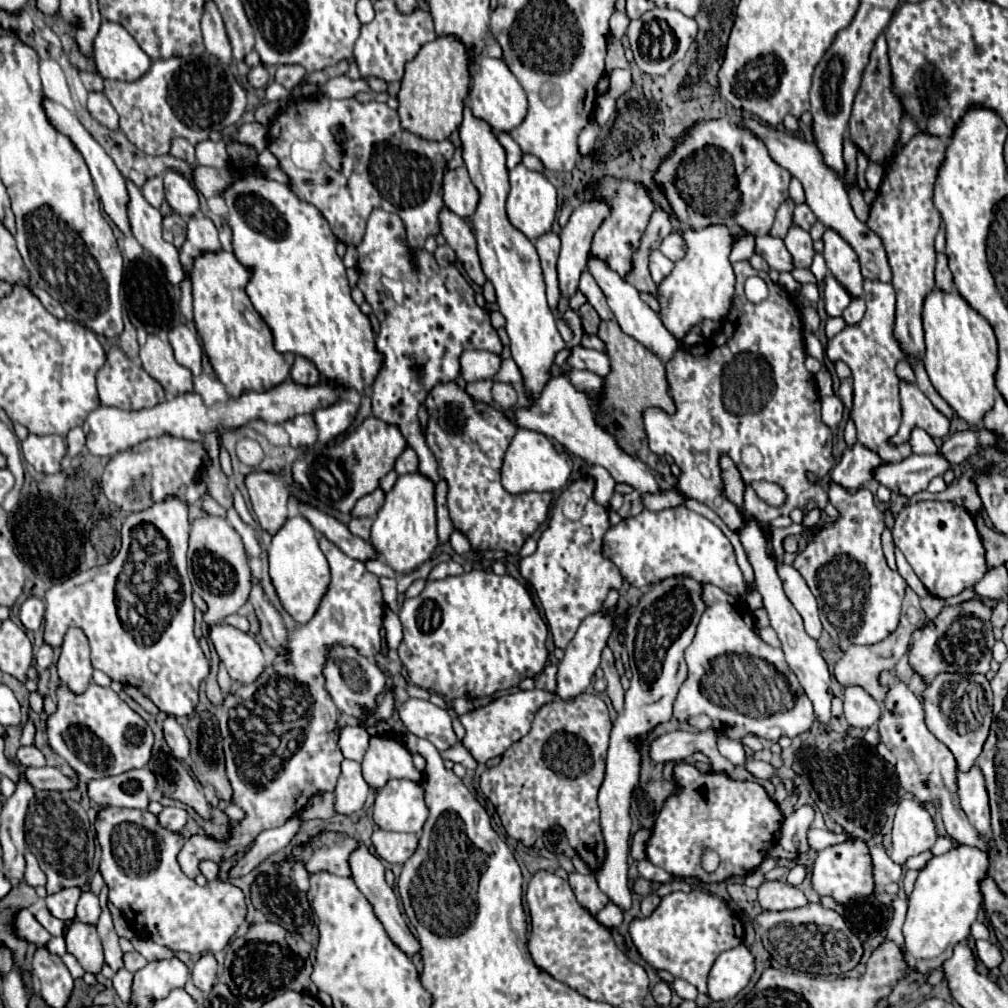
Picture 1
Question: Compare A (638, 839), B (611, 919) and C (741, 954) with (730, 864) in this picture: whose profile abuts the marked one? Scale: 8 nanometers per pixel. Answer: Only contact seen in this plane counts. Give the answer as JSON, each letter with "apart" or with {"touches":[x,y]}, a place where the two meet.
{"A":{"touches":[645,843]},"B":"apart","C":"apart"}

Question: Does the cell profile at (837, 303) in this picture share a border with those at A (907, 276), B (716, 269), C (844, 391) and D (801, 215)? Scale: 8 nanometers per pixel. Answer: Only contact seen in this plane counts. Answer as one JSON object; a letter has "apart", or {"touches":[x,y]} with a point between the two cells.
{"A":"apart","B":"apart","C":"apart","D":"apart"}

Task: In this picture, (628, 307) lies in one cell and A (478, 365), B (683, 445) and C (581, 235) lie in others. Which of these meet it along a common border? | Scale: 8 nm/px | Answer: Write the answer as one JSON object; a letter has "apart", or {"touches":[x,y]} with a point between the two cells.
{"A":"apart","B":{"touches":[674,355]},"C":{"touches":[586,261]}}

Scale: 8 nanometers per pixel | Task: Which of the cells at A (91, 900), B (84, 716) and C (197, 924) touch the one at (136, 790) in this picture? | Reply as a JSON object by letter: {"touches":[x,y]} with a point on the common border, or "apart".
{"A":"apart","B":{"touches":[130,770]},"C":{"touches":[124,807]}}

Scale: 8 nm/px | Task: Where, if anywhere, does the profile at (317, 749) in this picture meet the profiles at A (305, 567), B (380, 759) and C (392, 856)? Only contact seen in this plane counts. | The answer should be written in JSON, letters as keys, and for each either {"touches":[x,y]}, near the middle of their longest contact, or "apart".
{"A":{"touches":[328,583]},"B":"apart","C":"apart"}

